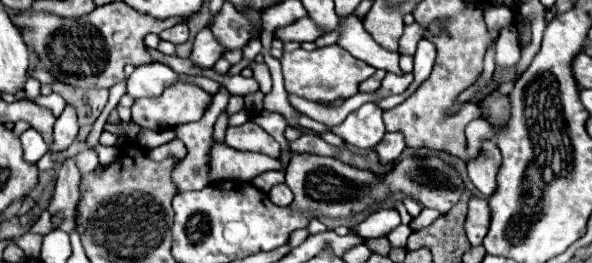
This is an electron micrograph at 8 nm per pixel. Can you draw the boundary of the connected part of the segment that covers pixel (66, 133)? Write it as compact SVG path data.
M66 104L64 112L58 116L54 124L54 146L50 152L60 152L66 150L78 134L78 118L76 118L76 108L72 104Z

